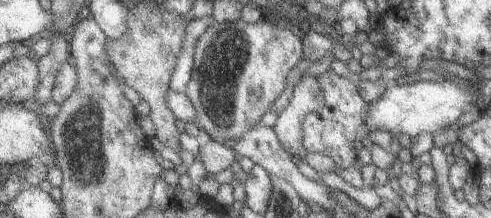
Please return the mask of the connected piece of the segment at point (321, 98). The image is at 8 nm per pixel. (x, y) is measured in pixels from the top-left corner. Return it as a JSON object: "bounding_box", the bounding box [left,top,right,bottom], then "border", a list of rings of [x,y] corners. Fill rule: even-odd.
{"bounding_box":[273,74,326,160],"border":[[[306,74],[299,78],[293,91],[290,103],[279,114],[273,128],[286,152],[299,160],[305,158],[308,152],[303,144],[303,122],[309,114],[325,106],[326,97],[319,80]]]}

